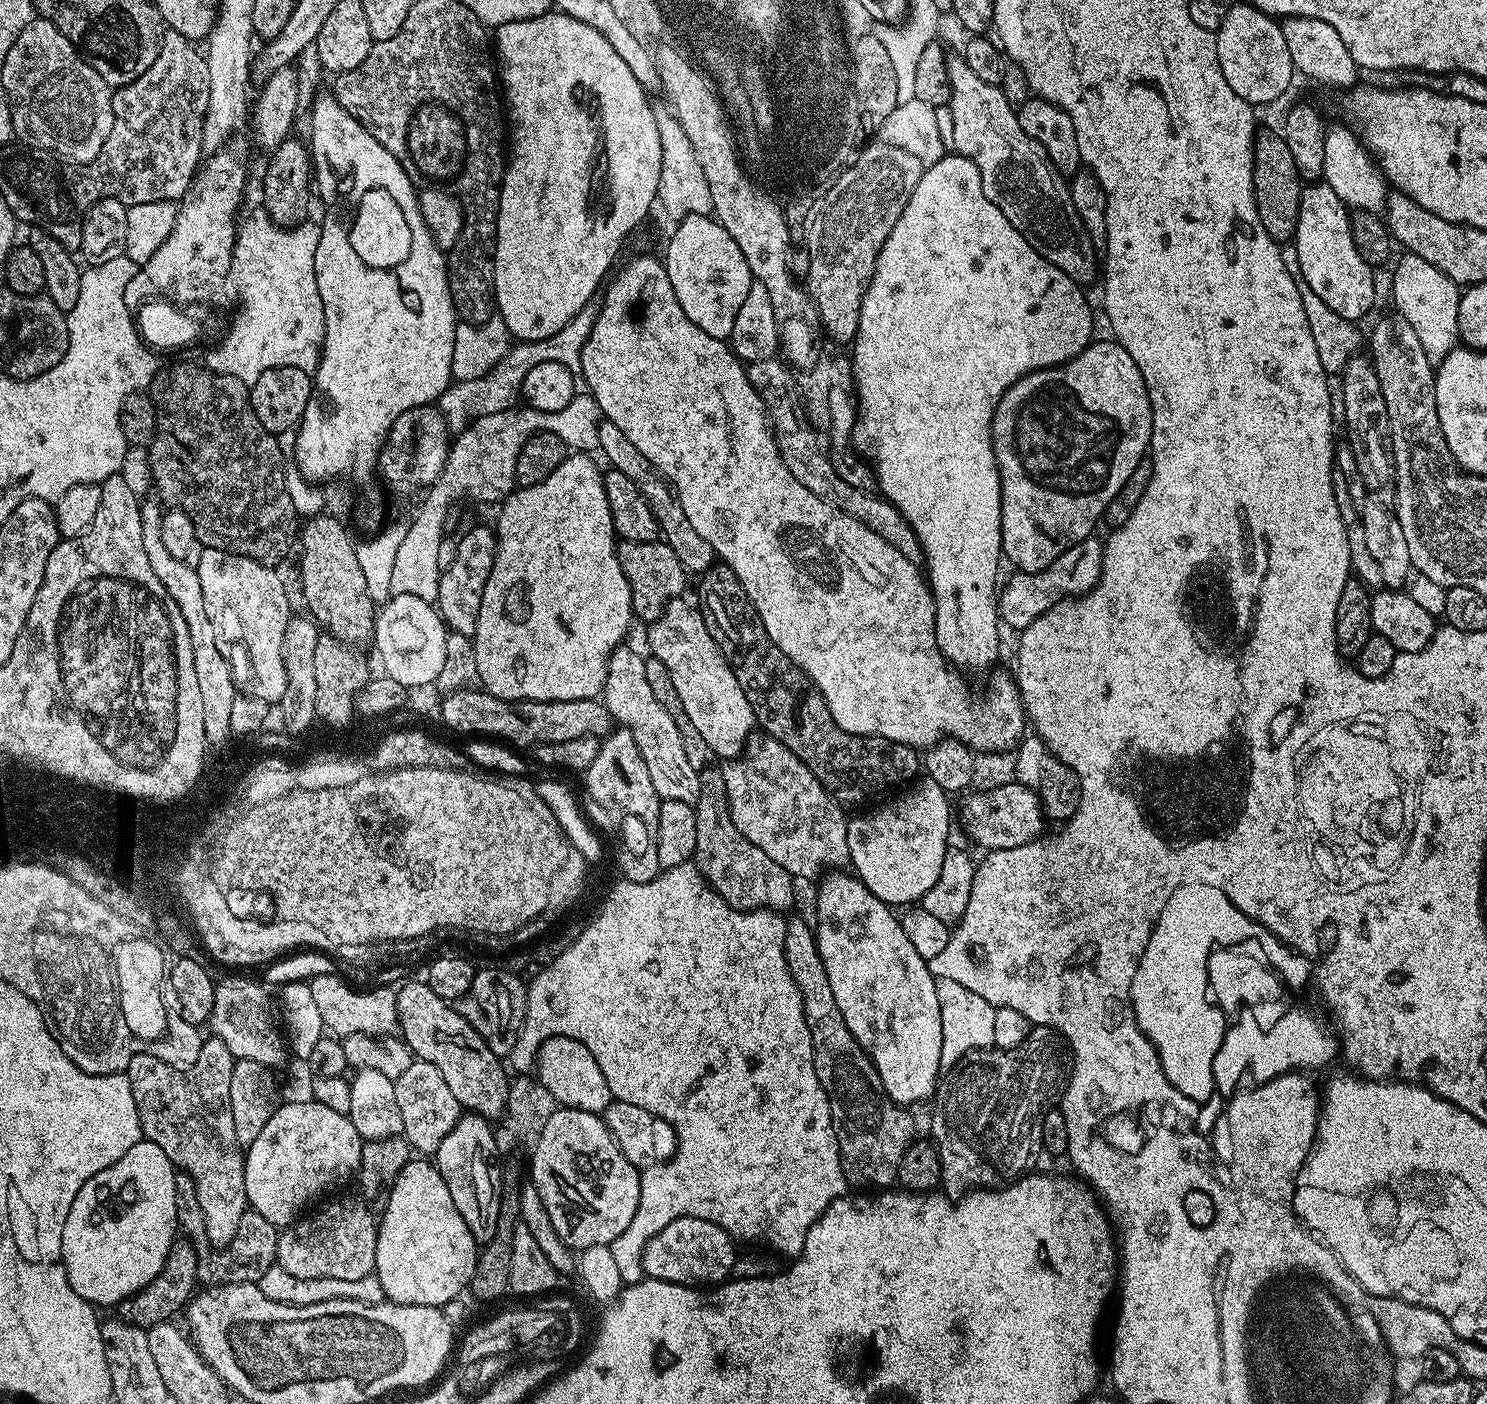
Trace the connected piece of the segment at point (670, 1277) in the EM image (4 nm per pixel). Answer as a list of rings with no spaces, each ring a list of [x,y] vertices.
[[[679,1216],[663,1230],[658,1230],[642,1254],[645,1277],[689,1286],[715,1286],[733,1275],[738,1257],[737,1245],[722,1226],[702,1218]]]

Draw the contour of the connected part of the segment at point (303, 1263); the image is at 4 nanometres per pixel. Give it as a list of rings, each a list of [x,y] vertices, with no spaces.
[[[340,1196],[325,1208],[318,1209],[313,1216],[305,1215],[285,1227],[276,1237],[276,1264],[288,1274],[294,1274],[294,1278],[303,1280],[342,1278],[342,1282],[358,1282],[358,1278],[373,1275],[378,1220],[368,1209],[369,1201],[356,1196]]]

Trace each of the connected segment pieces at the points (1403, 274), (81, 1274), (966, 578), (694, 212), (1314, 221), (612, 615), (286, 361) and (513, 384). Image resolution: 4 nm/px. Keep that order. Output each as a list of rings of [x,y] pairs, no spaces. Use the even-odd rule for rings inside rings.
[[[1404,254],[1400,261],[1395,261],[1396,269],[1392,272],[1392,300],[1396,303],[1395,311],[1410,326],[1414,326],[1414,334],[1418,334],[1418,342],[1422,342],[1422,350],[1426,350],[1426,358],[1434,366],[1439,366],[1457,347],[1460,339],[1458,330],[1458,302],[1462,291],[1438,266],[1430,266],[1426,258],[1418,258]]]
[[[142,1138],[130,1146],[114,1166],[104,1166],[94,1178],[90,1178],[90,1182],[86,1182],[86,1186],[82,1186],[82,1190],[78,1190],[78,1198],[74,1198],[70,1214],[66,1214],[66,1226],[62,1226],[60,1255],[74,1294],[93,1306],[123,1305],[164,1271],[164,1263],[178,1236],[174,1206],[177,1171],[176,1165],[166,1158],[162,1146],[154,1146],[154,1142]]]
[[[945,154],[938,162],[925,167],[918,186],[914,186],[914,194],[910,194],[910,202],[906,202],[906,210],[902,210],[902,218],[894,222],[894,230],[890,230],[890,238],[886,238],[886,246],[882,246],[878,254],[876,269],[871,282],[868,283],[860,307],[856,339],[850,348],[852,376],[856,380],[858,397],[858,415],[856,424],[852,428],[852,447],[863,459],[871,463],[876,473],[879,495],[891,502],[916,532],[922,549],[923,563],[928,563],[926,576],[930,581],[932,598],[936,601],[936,644],[949,665],[964,674],[984,672],[1000,656],[999,628],[1002,628],[1002,621],[996,575],[1000,572],[1000,564],[1002,565],[1002,549],[1000,547],[1000,475],[992,445],[994,410],[1007,388],[1027,372],[1065,364],[1067,360],[1074,358],[1083,348],[1093,343],[1092,308],[1088,305],[1084,292],[1085,289],[1081,285],[1066,274],[1062,274],[1058,266],[1046,262],[1046,258],[1035,252],[1030,242],[1026,242],[1026,238],[1018,234],[1018,230],[1009,226],[1002,210],[998,210],[998,206],[994,206],[994,202],[986,198],[982,190],[982,178],[974,162],[959,154]]]
[[[661,102],[661,104],[657,103],[654,107],[654,118],[658,122],[658,138],[662,138],[662,174],[660,175],[660,181],[658,182],[658,190],[656,191],[656,195],[658,197],[659,207],[664,207],[666,211],[669,212],[670,215],[673,216],[673,221],[679,222],[681,220],[686,219],[688,216],[706,216],[712,212],[712,199],[710,198],[710,186],[706,182],[706,174],[702,170],[702,166],[698,162],[698,158],[694,154],[694,146],[690,146],[690,140],[686,138],[686,132],[682,130],[682,126],[676,120],[676,115],[673,114],[671,107],[667,103]]]
[[[1316,182],[1309,183],[1300,189],[1300,213],[1298,214],[1298,226],[1294,237],[1294,251],[1298,254],[1298,266],[1302,266],[1302,275],[1306,277],[1306,283],[1334,314],[1353,322],[1360,319],[1376,304],[1376,280],[1372,277],[1373,265],[1367,264],[1358,254],[1358,246],[1354,246],[1352,237],[1352,225],[1344,220],[1320,220],[1320,187]]]
[[[570,454],[546,478],[537,484],[525,484],[517,487],[499,505],[500,517],[494,523],[496,533],[496,553],[494,566],[490,570],[490,578],[486,578],[486,590],[482,590],[482,606],[478,610],[476,623],[476,661],[478,662],[479,683],[483,691],[503,700],[590,700],[599,697],[606,682],[608,659],[616,648],[625,643],[624,635],[628,627],[634,624],[632,615],[632,599],[630,598],[630,582],[626,582],[626,574],[622,574],[622,566],[618,562],[616,531],[612,525],[610,502],[606,502],[604,489],[604,472],[592,461],[588,454]]]
[[[256,206],[246,216],[238,224],[238,284],[241,289],[252,288],[252,324],[242,325],[236,340],[225,339],[222,346],[213,351],[217,352],[206,360],[207,367],[227,376],[237,376],[243,384],[249,386],[258,382],[258,374],[278,366],[294,366],[306,373],[315,373],[320,364],[320,352],[324,349],[324,307],[314,274],[314,250],[318,246],[320,224],[305,222],[295,226],[281,226],[272,221],[263,206]],[[251,260],[268,260],[268,276],[262,269],[252,268]]]
[[[586,307],[550,338],[519,341],[511,345],[502,360],[481,378],[453,381],[436,403],[444,416],[449,433],[459,434],[462,429],[473,424],[478,418],[501,413],[502,410],[513,407],[519,399],[522,382],[530,370],[539,363],[560,362],[571,368],[579,367],[581,352],[596,324],[597,315],[595,309]]]

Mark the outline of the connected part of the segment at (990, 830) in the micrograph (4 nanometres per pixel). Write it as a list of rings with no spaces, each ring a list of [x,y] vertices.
[[[1013,782],[1008,785],[1002,785],[998,789],[986,789],[984,791],[969,791],[963,797],[964,800],[958,804],[958,824],[964,827],[964,832],[977,844],[988,852],[994,850],[1011,850],[1013,846],[1026,846],[1026,842],[1034,842],[1045,835],[1046,817],[1044,807],[1040,804],[1040,799],[1026,785],[1019,782]]]

